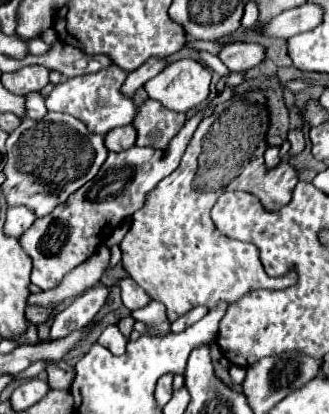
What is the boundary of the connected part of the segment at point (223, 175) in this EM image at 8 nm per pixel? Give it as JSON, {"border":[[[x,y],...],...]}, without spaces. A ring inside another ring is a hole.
{"border":[[[257,91],[247,93],[215,119],[211,129],[215,131],[213,149],[205,155],[203,141],[207,133],[203,133],[197,167],[177,167],[171,175],[159,181],[155,191],[147,195],[143,207],[133,215],[131,229],[121,241],[125,271],[149,297],[167,307],[169,321],[179,319],[197,305],[213,309],[219,303],[235,303],[251,289],[281,290],[297,281],[295,269],[282,277],[269,277],[251,243],[231,239],[219,233],[215,223],[211,223],[211,207],[223,191],[253,193],[266,209],[276,211],[289,203],[291,191],[299,182],[297,170],[288,160],[282,160],[283,163],[274,169],[267,169],[263,161],[267,149],[265,97]]]}

